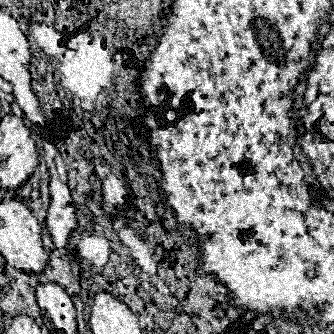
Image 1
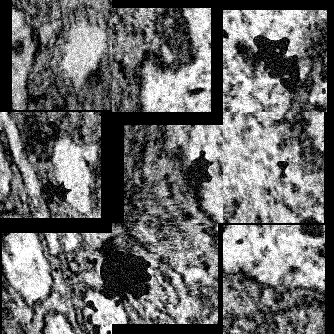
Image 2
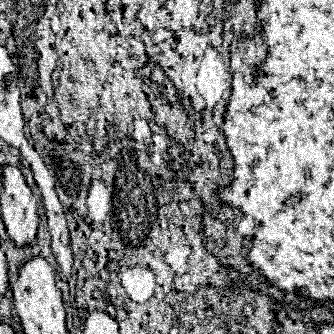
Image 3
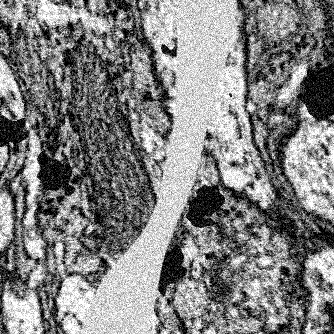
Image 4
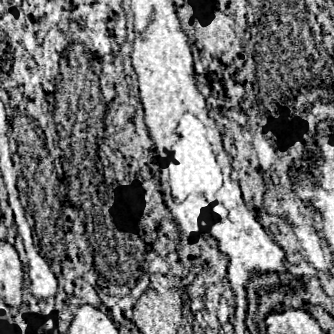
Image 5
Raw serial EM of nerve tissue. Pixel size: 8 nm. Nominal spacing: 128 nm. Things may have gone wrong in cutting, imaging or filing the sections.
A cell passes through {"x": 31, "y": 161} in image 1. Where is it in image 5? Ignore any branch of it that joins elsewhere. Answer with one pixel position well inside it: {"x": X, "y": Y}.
{"x": 7, "y": 268}

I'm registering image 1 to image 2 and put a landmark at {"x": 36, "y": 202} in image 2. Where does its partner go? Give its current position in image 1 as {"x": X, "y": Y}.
{"x": 57, "y": 209}

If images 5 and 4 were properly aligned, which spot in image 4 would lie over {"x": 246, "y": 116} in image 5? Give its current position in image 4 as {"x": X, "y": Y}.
{"x": 283, "y": 101}

